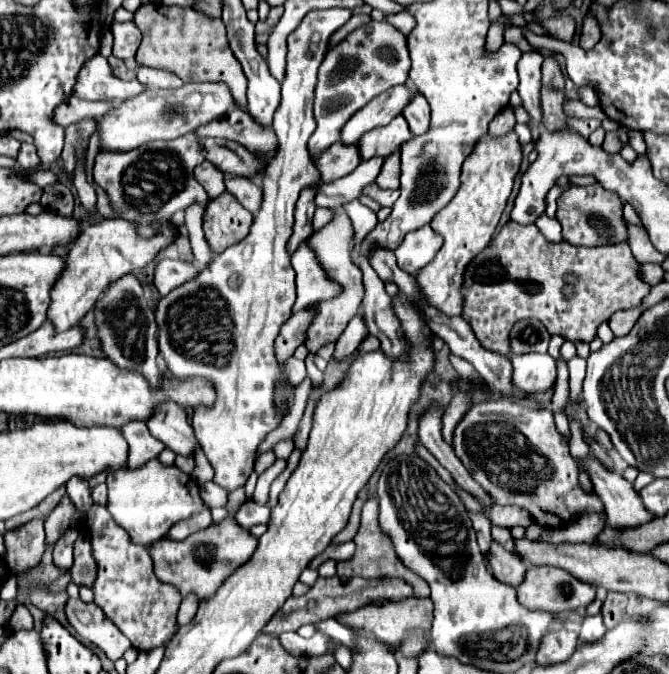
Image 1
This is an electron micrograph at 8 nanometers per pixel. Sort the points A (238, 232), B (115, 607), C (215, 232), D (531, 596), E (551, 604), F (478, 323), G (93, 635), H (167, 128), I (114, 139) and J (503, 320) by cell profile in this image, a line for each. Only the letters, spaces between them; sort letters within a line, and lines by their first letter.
A C
B
D E
F J
G
H I

